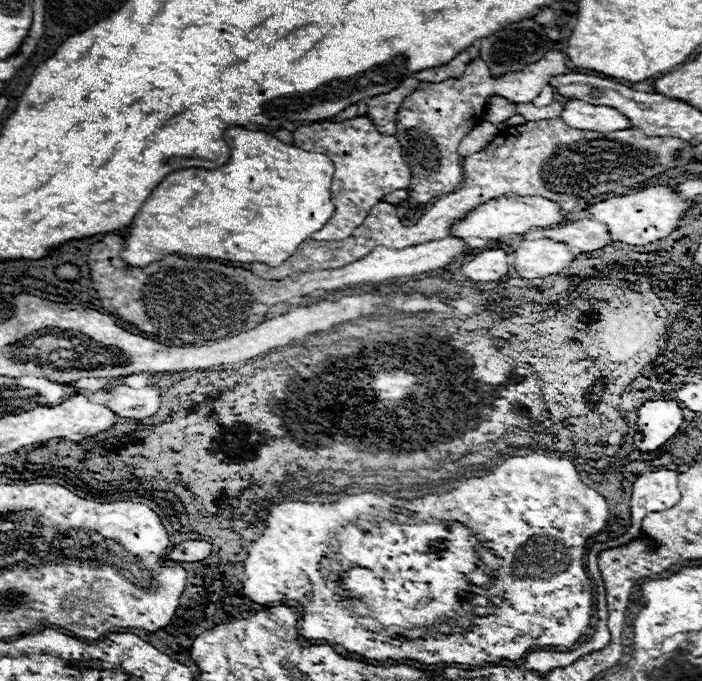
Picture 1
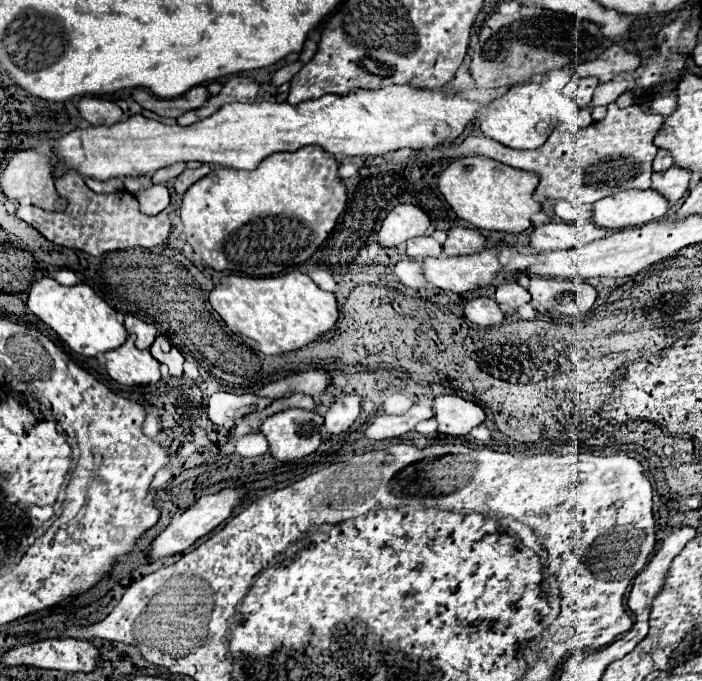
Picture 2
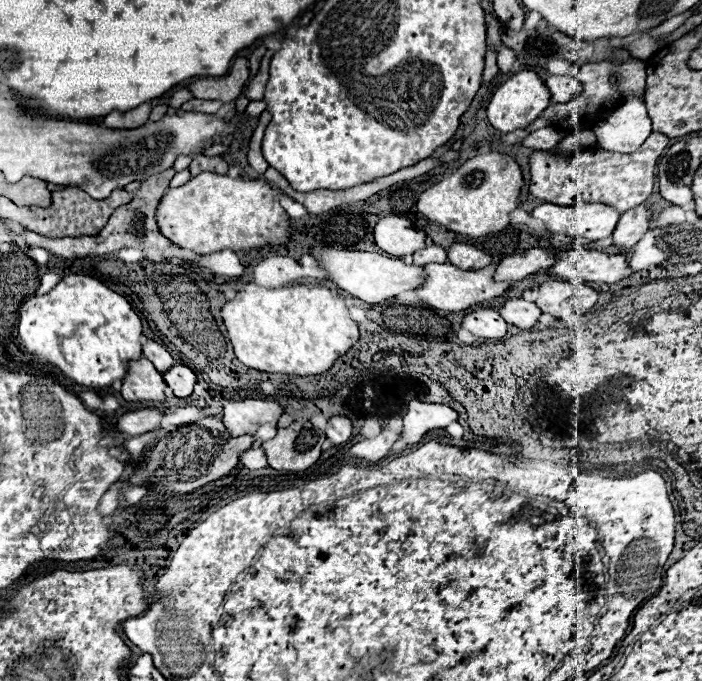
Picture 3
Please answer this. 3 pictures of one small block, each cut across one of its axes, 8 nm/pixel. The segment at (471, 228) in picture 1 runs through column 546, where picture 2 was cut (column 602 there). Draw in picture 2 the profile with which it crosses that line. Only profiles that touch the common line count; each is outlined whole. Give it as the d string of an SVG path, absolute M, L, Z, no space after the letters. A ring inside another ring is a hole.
M624 190L594 204L594 222L602 228L628 228L662 218L670 202L656 190Z

